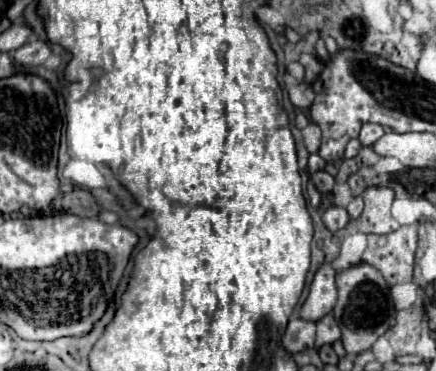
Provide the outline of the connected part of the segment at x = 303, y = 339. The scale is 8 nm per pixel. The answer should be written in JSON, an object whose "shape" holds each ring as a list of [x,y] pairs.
{"shape":[[[291,319],[283,335],[283,347],[289,353],[299,353],[315,347],[315,323],[305,319]]]}

